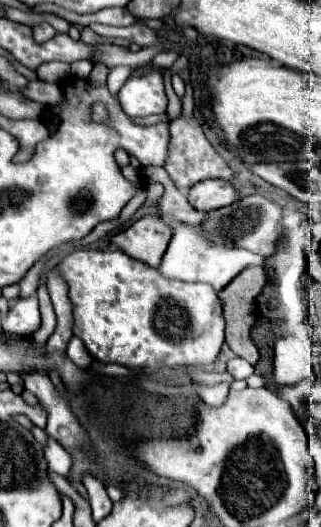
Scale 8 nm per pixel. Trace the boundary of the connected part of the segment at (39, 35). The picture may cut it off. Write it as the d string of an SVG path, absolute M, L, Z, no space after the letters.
M40 24L40 26L36 26L34 28L34 40L36 42L46 42L46 40L50 40L50 38L54 38L58 32L52 28L52 26L48 26L48 24Z

